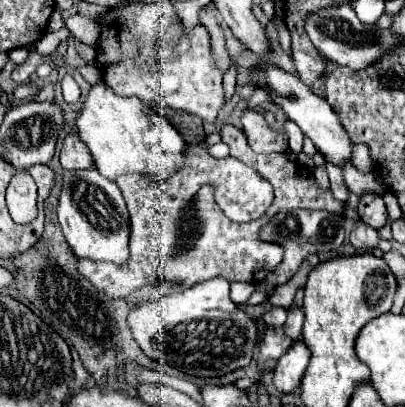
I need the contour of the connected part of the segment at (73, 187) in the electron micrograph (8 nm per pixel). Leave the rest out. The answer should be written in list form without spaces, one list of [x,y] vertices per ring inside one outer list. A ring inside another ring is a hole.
[[[96,169],[92,171],[64,171],[64,185],[58,205],[58,219],[64,237],[78,259],[106,261],[106,263],[128,263],[128,239],[130,239],[130,217],[122,191],[116,183],[104,179]]]

